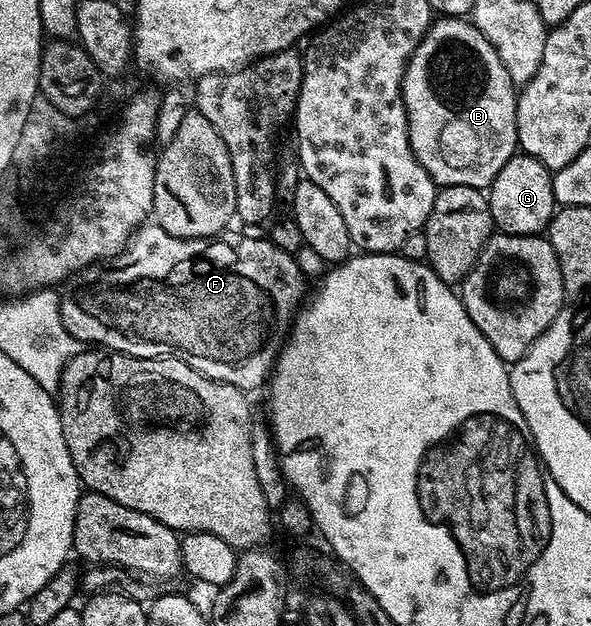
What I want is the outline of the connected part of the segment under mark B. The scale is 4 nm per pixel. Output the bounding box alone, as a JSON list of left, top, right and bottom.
[401,16,519,189]

